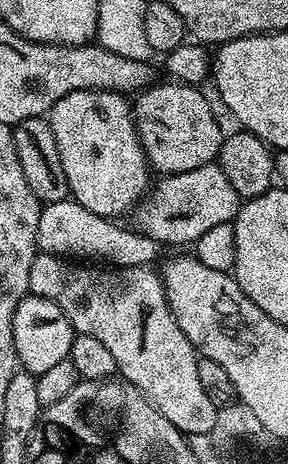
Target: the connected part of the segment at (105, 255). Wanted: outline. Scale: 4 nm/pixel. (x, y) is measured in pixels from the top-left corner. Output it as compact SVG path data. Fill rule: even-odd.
M66 198L42 207L37 246L40 251L56 256L80 258L85 262L104 262L115 268L143 268L152 265L152 260L163 252L162 245L155 238L129 228L124 228L121 222L108 216L91 214L87 206L72 198Z

